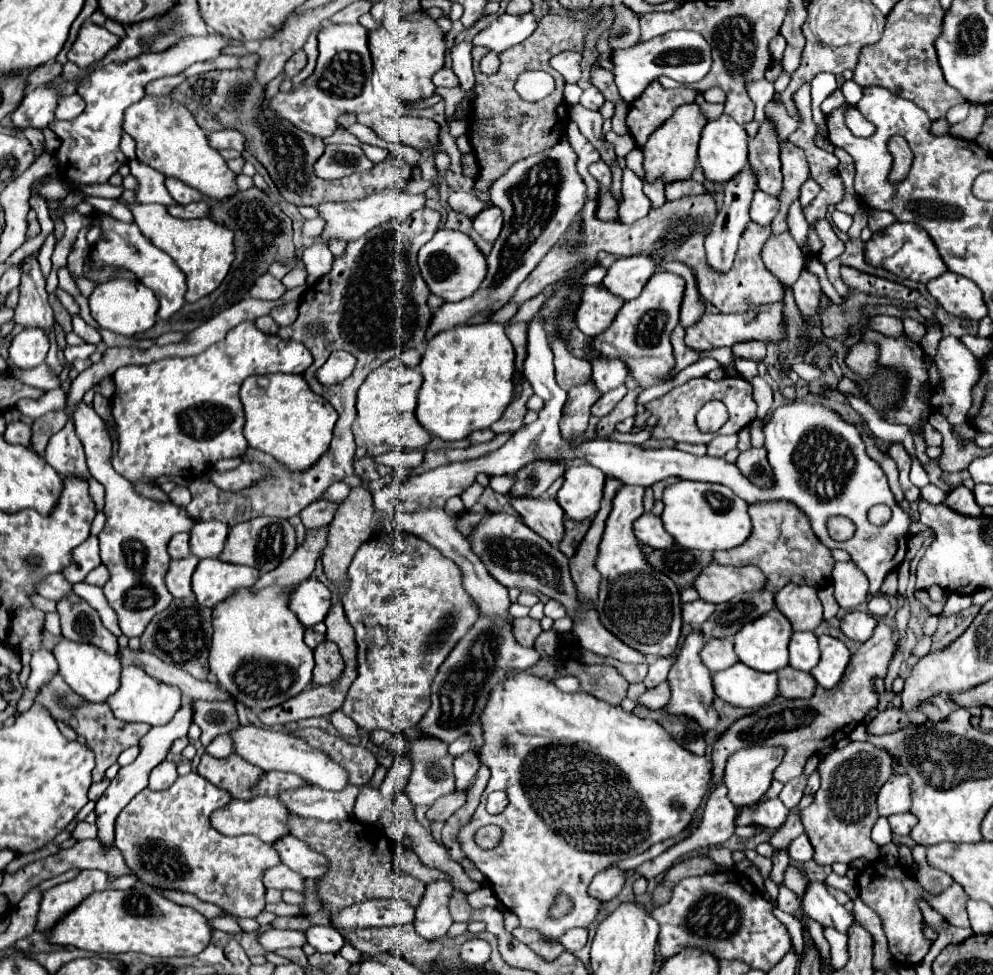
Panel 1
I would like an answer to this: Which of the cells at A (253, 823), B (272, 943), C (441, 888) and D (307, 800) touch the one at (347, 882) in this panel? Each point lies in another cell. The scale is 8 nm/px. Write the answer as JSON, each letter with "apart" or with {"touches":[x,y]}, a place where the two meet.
{"A":{"touches":[286,823]},"B":{"touches":[289,929]},"C":{"touches":[421,897]},"D":{"touches":[321,819]}}

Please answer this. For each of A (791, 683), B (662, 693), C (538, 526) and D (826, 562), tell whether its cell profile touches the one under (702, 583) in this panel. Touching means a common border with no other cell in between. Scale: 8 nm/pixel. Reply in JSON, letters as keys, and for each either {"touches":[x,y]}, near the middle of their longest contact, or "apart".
{"A":"apart","B":"apart","C":"apart","D":{"touches":[746,565]}}

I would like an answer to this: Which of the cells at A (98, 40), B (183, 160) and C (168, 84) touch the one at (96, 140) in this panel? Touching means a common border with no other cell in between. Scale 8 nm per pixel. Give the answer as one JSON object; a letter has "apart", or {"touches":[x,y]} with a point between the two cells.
{"A":{"touches":[78,65]},"B":{"touches":[124,112]},"C":{"touches":[158,78]}}

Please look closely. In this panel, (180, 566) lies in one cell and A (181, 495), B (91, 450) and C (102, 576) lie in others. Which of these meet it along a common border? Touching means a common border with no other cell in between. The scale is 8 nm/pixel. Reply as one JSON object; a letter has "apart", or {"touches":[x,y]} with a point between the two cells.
{"A":"apart","B":{"touches":[165,580]},"C":"apart"}

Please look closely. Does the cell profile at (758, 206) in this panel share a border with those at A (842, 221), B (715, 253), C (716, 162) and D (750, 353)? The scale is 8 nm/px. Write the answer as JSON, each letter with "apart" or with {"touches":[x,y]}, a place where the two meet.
{"A":"apart","B":{"touches":[750,204]},"C":"apart","D":"apart"}

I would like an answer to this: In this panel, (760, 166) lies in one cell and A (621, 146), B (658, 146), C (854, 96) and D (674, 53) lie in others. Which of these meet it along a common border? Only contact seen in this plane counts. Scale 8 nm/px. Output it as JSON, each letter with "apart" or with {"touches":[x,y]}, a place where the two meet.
{"A":"apart","B":"apart","C":"apart","D":"apart"}

